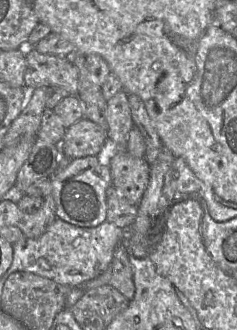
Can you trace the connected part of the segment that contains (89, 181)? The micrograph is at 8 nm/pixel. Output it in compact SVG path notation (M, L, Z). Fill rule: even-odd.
M103 155L73 159L51 179L33 183L23 194L42 198L52 195L56 218L77 227L93 228L106 221L107 198L111 189L113 189L112 179L107 165L107 155Z

